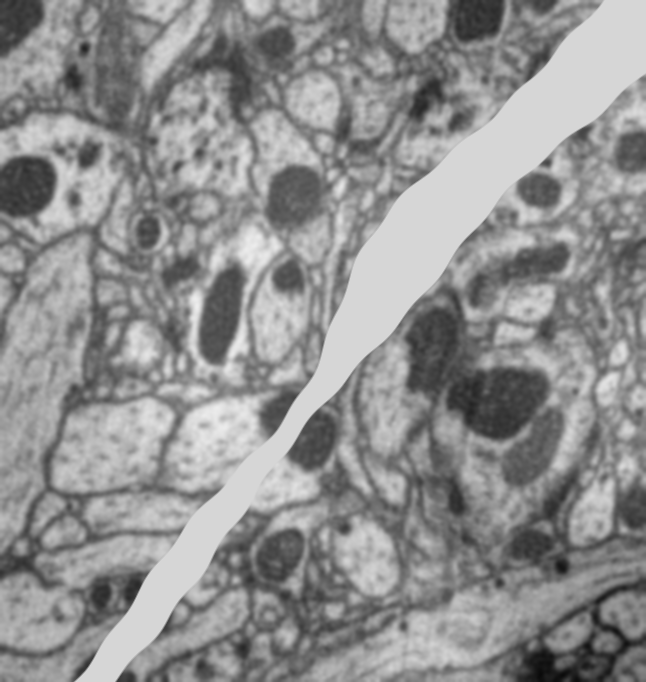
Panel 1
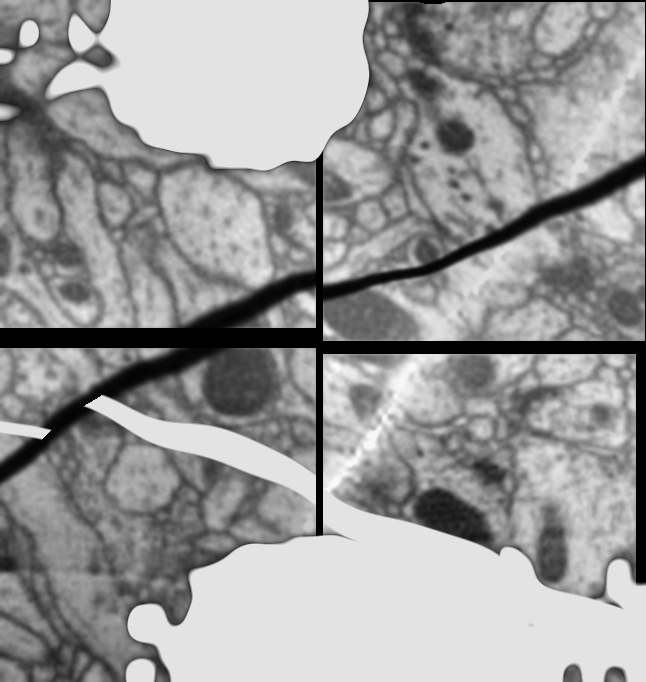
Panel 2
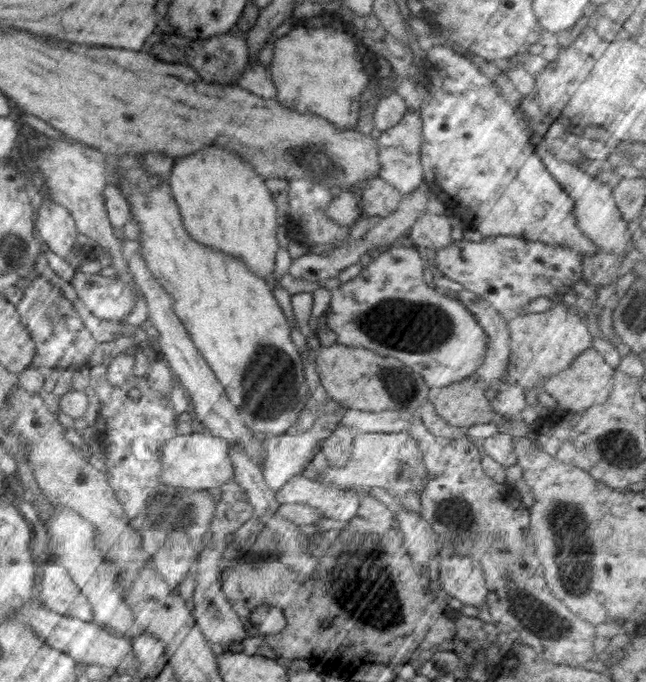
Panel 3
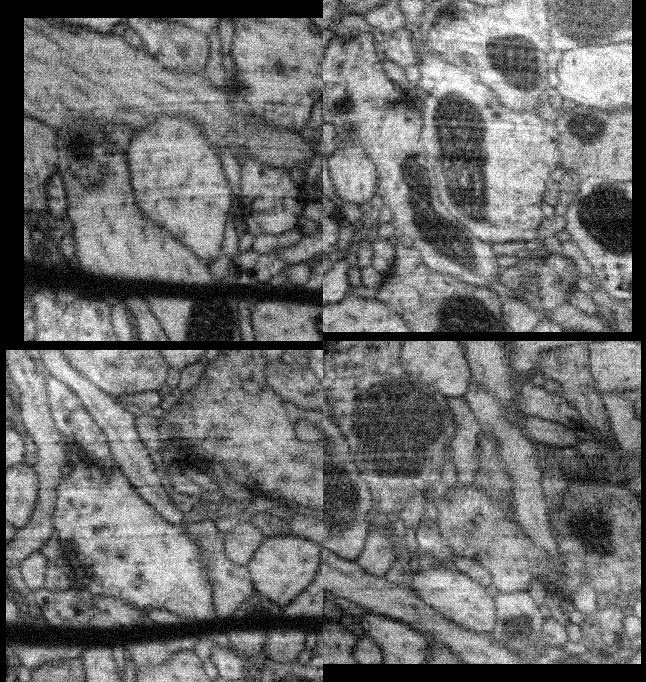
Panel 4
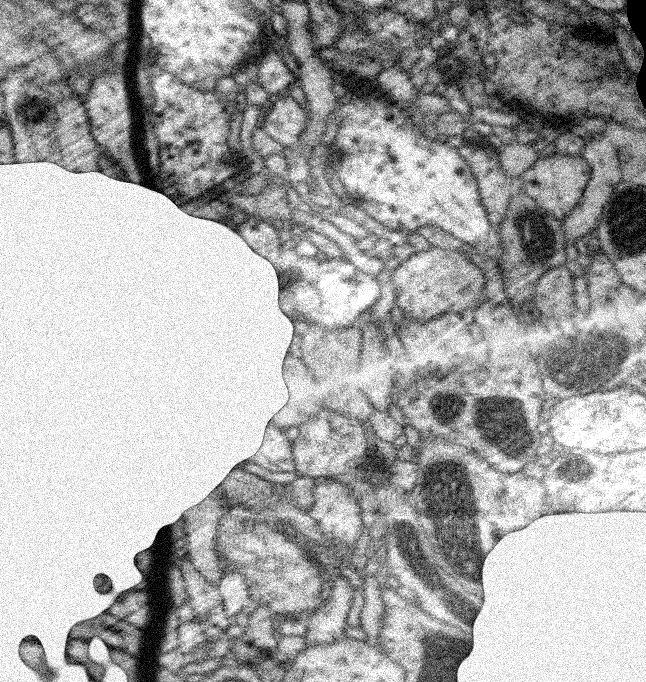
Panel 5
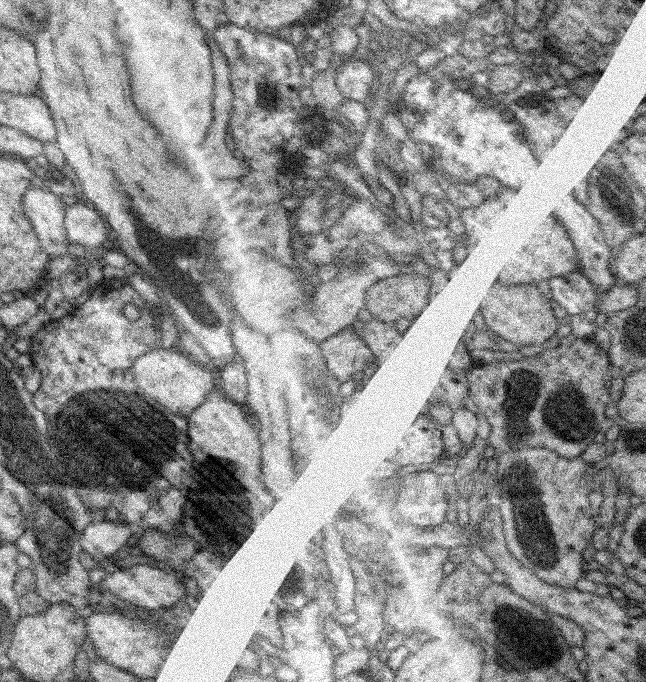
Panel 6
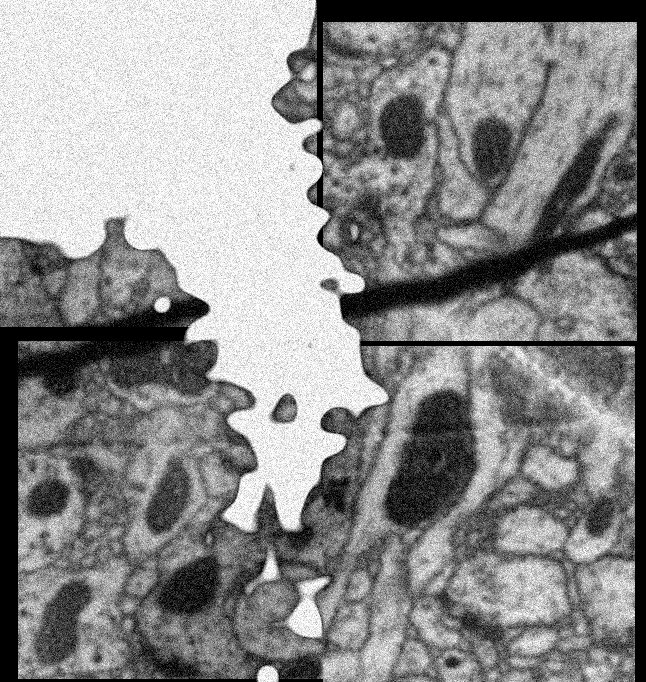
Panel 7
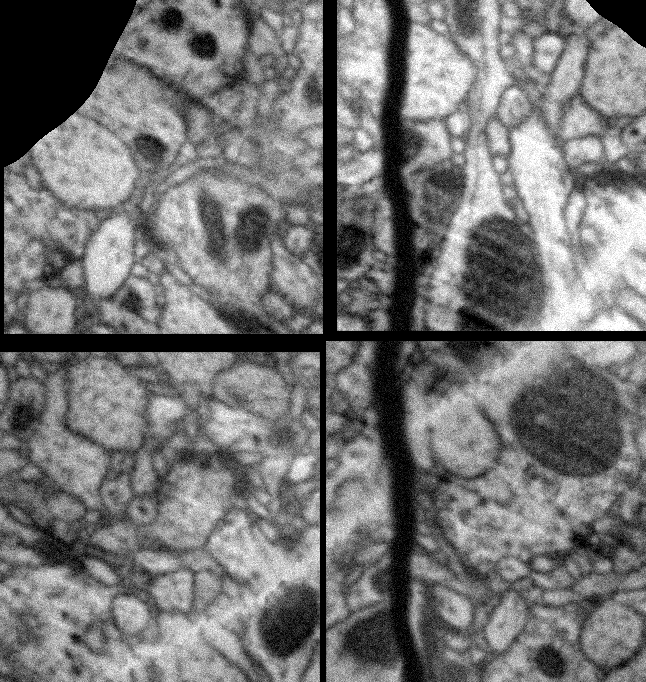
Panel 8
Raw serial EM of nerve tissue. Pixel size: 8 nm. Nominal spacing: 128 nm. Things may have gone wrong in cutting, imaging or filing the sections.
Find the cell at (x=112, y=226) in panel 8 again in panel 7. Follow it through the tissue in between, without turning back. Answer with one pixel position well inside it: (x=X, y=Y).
(x=81, y=299)

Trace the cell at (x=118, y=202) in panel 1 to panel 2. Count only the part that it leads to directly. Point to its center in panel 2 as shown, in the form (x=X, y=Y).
(x=378, y=248)

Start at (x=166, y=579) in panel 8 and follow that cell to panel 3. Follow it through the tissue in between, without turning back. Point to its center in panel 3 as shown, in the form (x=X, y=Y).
(x=398, y=148)

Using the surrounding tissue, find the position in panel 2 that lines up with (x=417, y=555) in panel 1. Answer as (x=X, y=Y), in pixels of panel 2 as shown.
(x=147, y=542)

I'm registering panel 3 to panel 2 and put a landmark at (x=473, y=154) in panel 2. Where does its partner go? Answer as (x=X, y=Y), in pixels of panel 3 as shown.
(x=478, y=130)

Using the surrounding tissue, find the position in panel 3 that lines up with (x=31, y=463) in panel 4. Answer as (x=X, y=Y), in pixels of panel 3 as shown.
(x=417, y=125)

